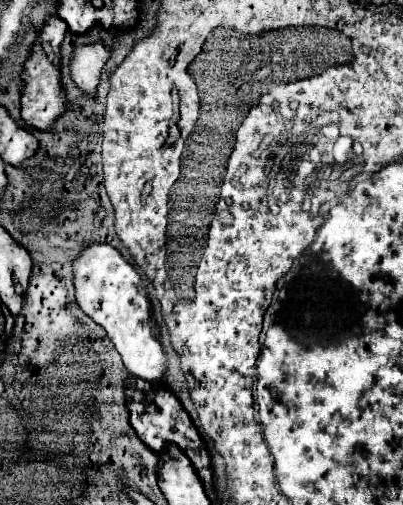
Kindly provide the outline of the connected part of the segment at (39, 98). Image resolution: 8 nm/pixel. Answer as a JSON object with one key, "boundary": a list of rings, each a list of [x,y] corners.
{"boundary":[[[48,17],[34,47],[32,53],[24,65],[24,91],[22,91],[22,119],[28,127],[34,127],[38,131],[50,131],[50,127],[56,123],[58,117],[62,117],[68,109],[66,91],[60,77],[60,45],[64,41],[68,27],[60,17]]]}

